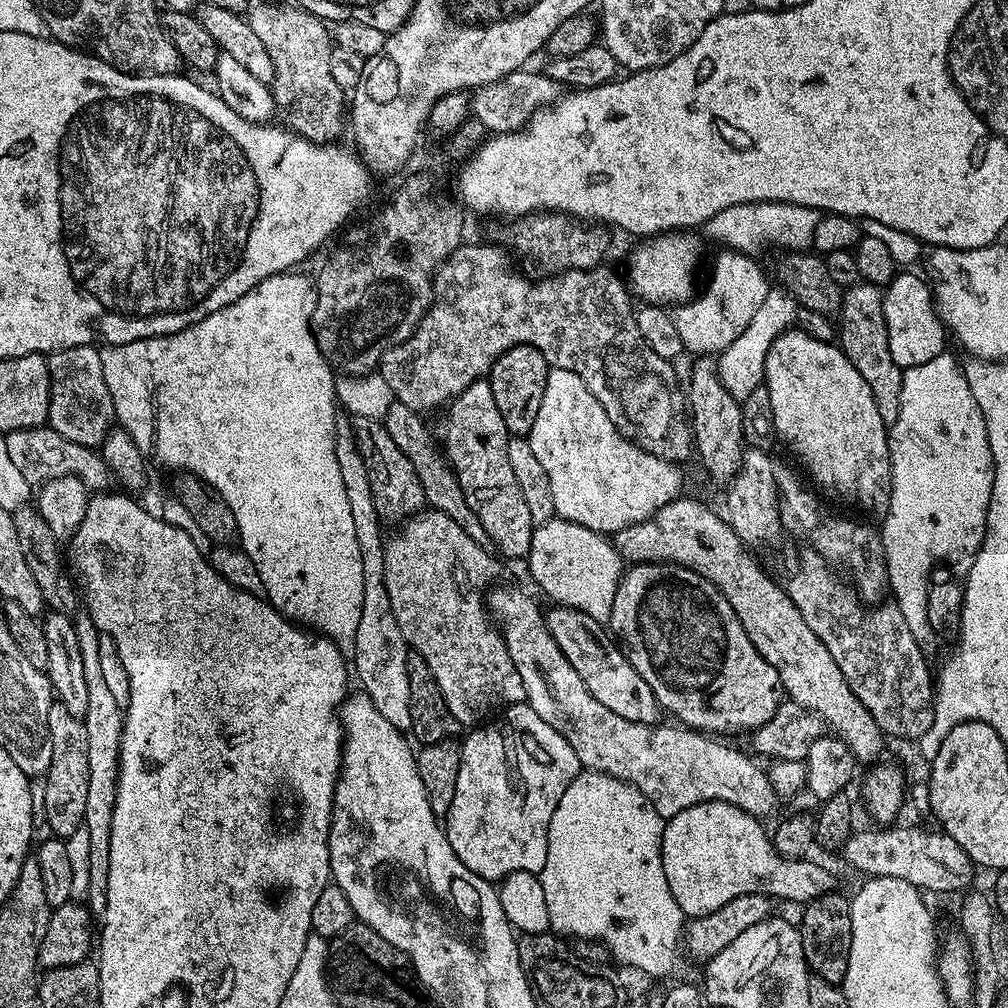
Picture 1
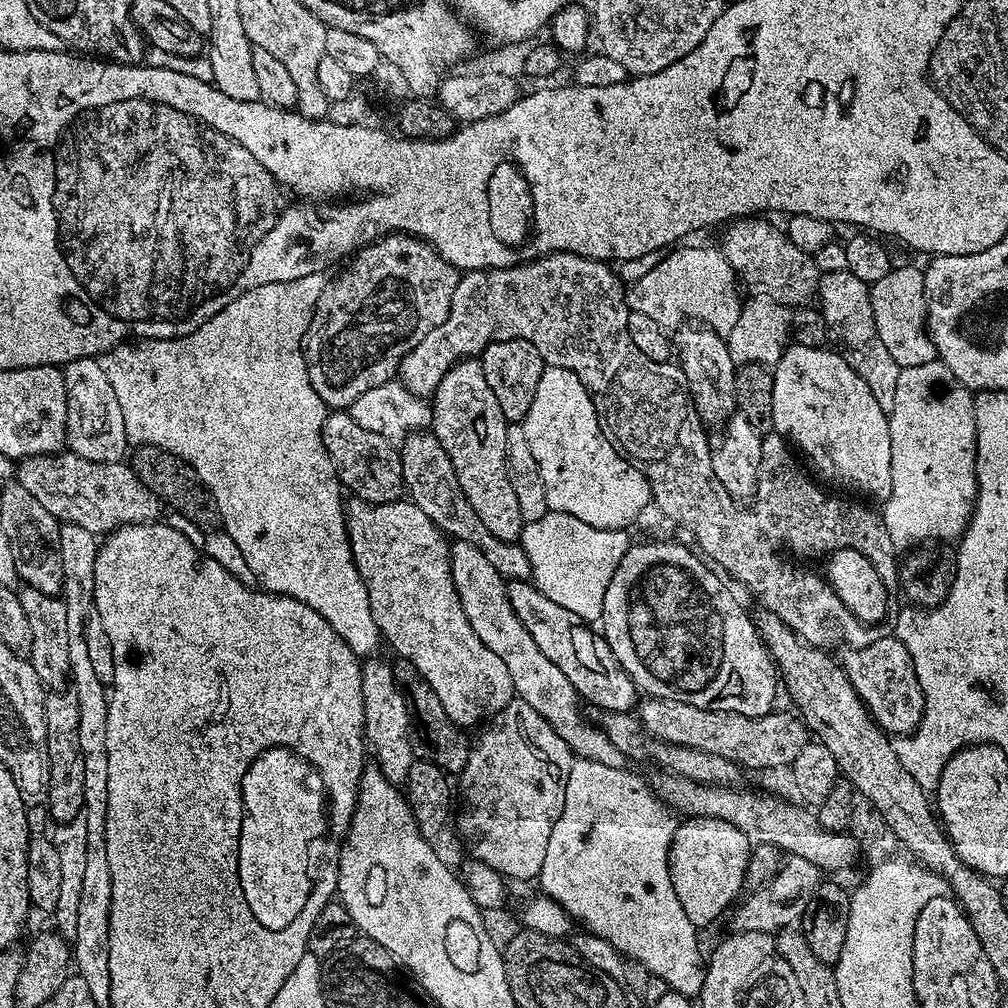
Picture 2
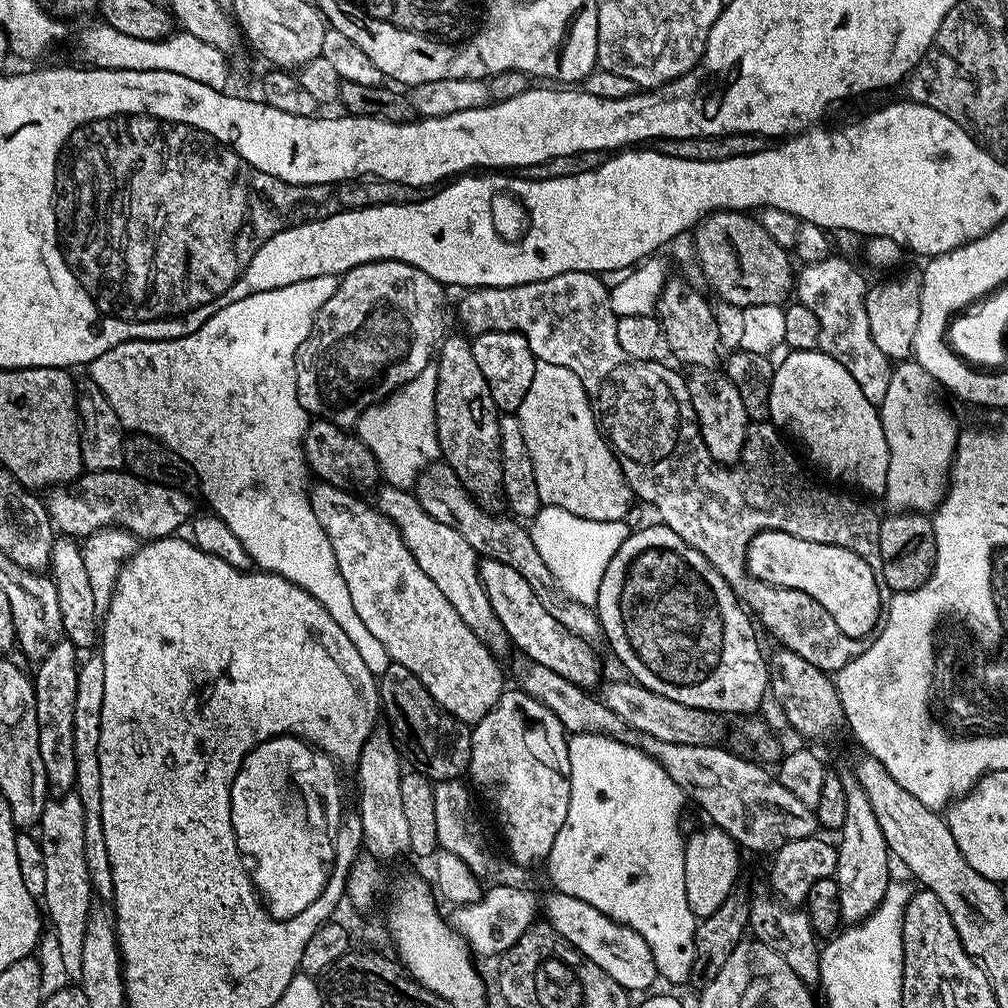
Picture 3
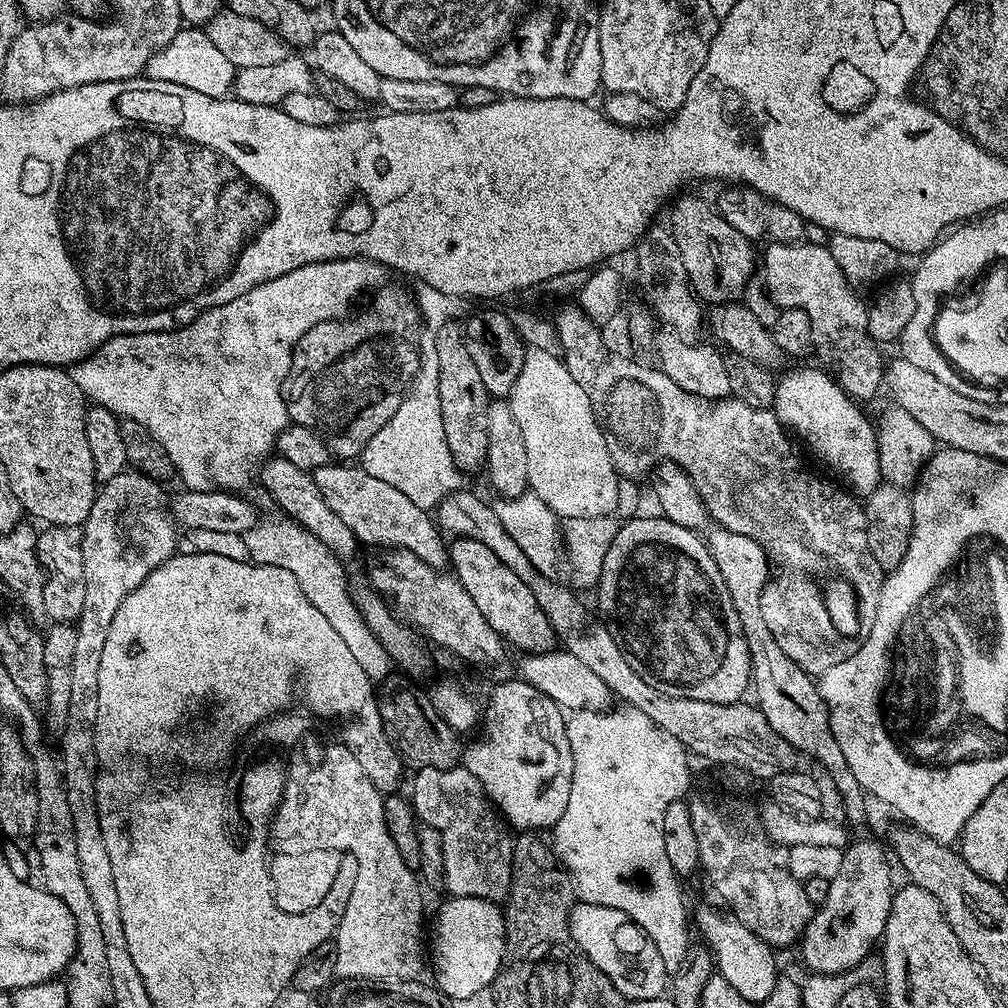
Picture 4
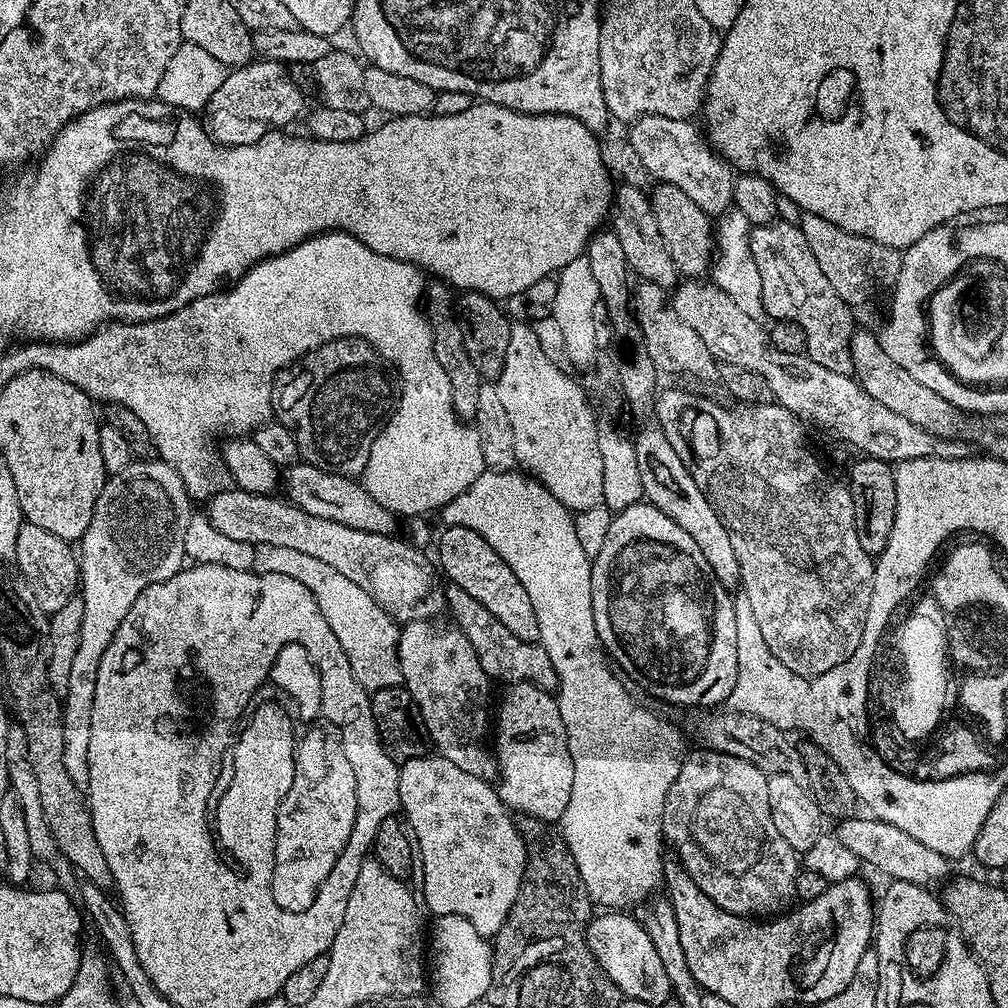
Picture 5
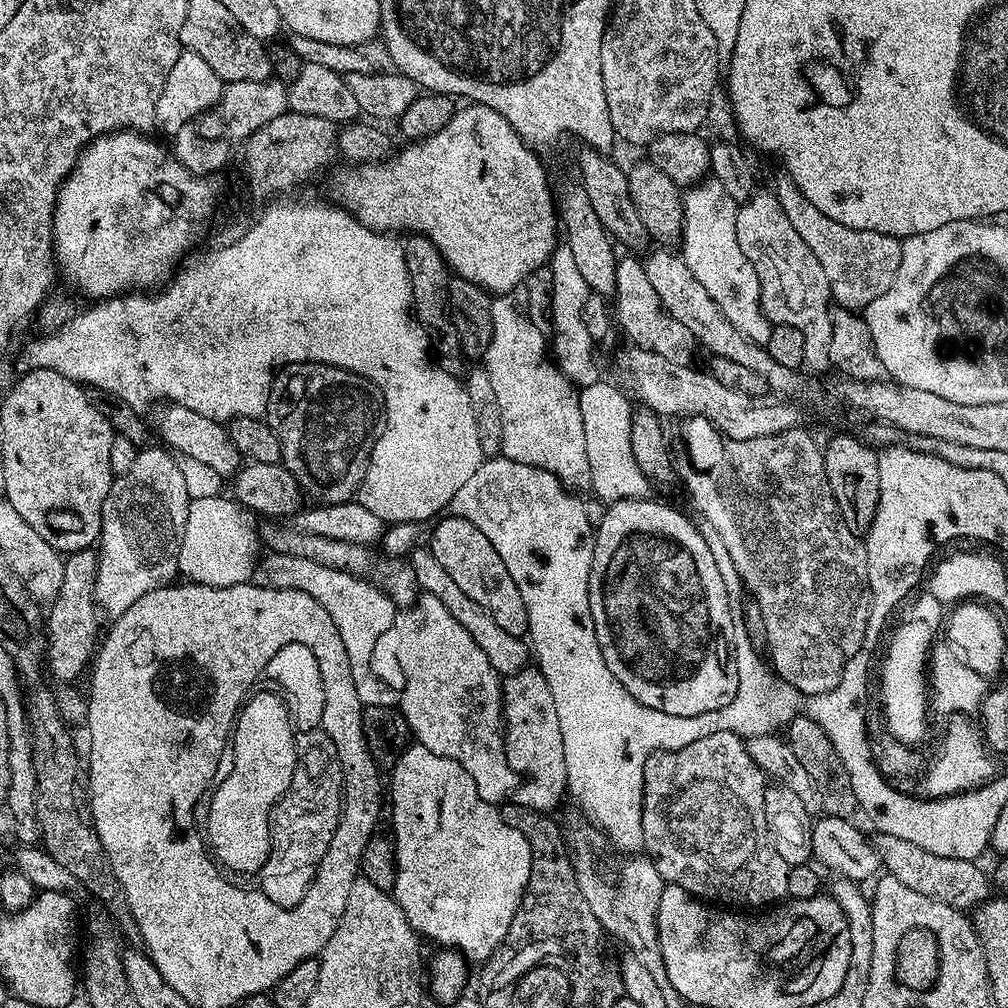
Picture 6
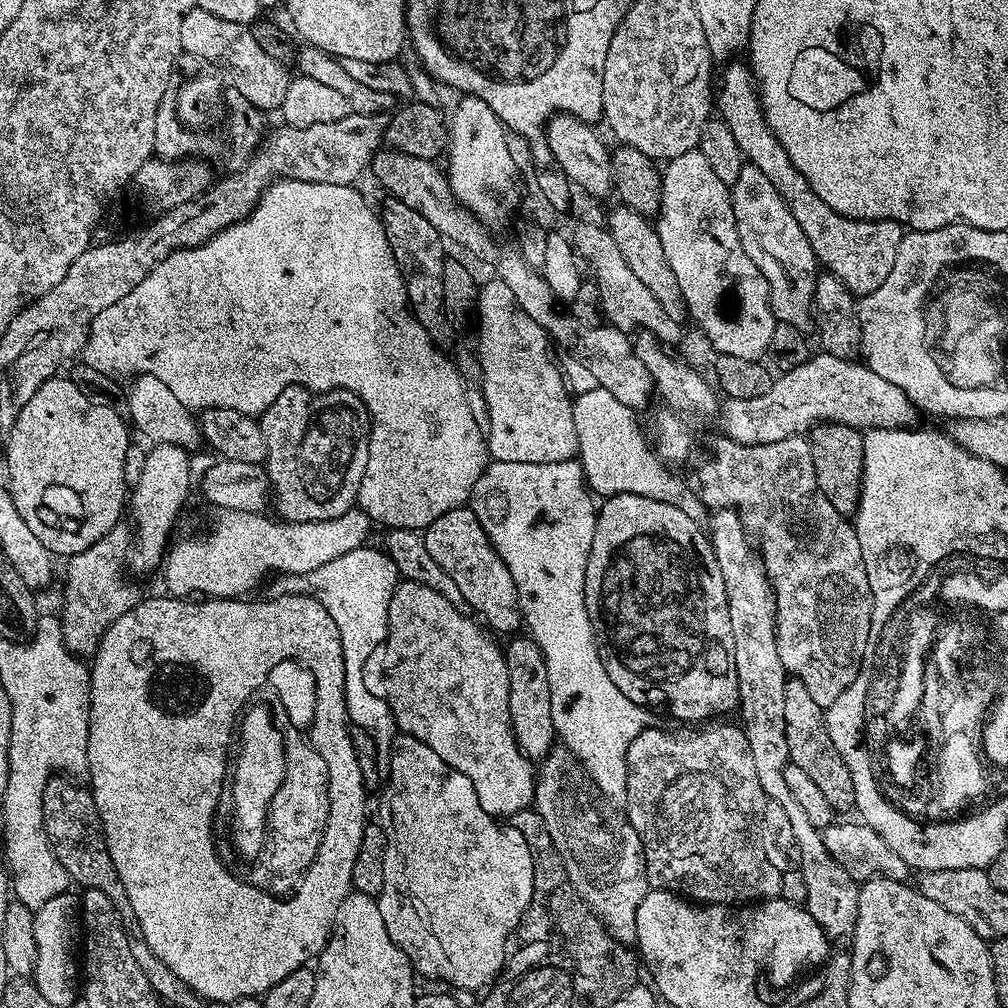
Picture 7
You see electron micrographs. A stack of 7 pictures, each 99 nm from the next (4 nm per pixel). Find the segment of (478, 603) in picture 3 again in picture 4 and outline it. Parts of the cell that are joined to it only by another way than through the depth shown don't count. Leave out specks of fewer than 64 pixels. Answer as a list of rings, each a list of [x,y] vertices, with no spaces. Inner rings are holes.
[[[329,462],[317,468],[312,478],[326,506],[330,506],[330,510],[334,510],[334,514],[338,514],[346,526],[350,526],[357,541],[369,540],[372,544],[384,544],[380,546],[385,549],[405,548],[410,550],[410,554],[422,558],[422,562],[443,569],[448,564],[448,544],[443,540],[445,537],[437,521],[425,509],[414,506],[406,494],[382,482],[382,478],[374,478],[374,474],[359,466],[348,467],[352,466]]]

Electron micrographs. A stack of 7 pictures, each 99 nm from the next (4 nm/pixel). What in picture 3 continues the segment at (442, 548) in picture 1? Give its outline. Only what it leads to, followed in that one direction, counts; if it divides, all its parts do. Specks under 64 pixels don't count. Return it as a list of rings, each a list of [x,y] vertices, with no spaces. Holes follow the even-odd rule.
[[[316,482],[311,485],[308,501],[316,515],[319,528],[326,530],[326,538],[330,538],[332,559],[338,562],[338,570],[342,570],[342,579],[346,581],[346,590],[350,590],[350,602],[354,602],[354,614],[362,618],[362,626],[386,646],[389,661],[406,666],[430,690],[434,702],[442,706],[454,718],[463,720],[465,724],[475,725],[477,720],[487,714],[498,702],[498,698],[506,690],[504,674],[496,662],[497,657],[487,644],[462,622],[458,610],[450,606],[446,594],[434,586],[433,580],[422,574],[422,566],[414,562],[414,554],[402,542],[400,532],[391,520],[380,511],[379,507],[359,500],[347,487],[336,482]]]

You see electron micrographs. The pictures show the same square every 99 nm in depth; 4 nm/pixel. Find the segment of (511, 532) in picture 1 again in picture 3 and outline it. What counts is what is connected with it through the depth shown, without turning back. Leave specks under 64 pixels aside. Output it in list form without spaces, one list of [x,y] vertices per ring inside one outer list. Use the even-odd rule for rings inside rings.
[[[467,335],[447,336],[439,341],[438,355],[434,360],[437,366],[436,433],[440,455],[443,463],[448,464],[454,474],[458,474],[458,482],[466,486],[468,493],[480,505],[486,510],[496,510],[501,507],[504,494],[500,461],[500,416],[494,406],[494,398],[490,398],[490,386],[486,386],[486,378],[482,378],[482,369],[474,359],[471,339]]]

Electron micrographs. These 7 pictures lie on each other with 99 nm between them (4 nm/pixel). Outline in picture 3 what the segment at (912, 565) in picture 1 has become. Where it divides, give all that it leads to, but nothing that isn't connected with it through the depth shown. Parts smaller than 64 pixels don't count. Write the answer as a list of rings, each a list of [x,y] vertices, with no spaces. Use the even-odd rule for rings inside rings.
[[[915,359],[897,363],[892,370],[890,386],[886,386],[886,398],[878,406],[882,434],[886,434],[886,446],[890,454],[890,466],[886,474],[886,490],[883,499],[888,500],[889,509],[931,513],[944,499],[952,470],[952,457],[956,455],[958,431],[956,420],[936,401],[938,385]]]

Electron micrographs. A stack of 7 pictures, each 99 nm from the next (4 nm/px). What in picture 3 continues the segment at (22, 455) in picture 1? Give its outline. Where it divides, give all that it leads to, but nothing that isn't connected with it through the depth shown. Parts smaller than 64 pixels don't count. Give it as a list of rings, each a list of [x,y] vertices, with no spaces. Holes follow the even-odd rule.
[[[127,470],[114,472],[85,471],[80,479],[71,486],[57,486],[47,493],[46,507],[48,517],[53,525],[60,528],[65,537],[87,538],[100,528],[111,528],[113,525],[123,526],[137,538],[159,538],[179,533],[180,527],[193,519],[192,499],[183,488],[169,488],[166,484],[153,484],[139,480]]]

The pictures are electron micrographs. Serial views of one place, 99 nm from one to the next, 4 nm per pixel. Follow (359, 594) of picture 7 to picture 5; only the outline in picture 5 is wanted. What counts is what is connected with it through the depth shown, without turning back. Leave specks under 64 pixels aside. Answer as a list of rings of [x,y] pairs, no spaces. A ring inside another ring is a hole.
[[[259,545],[256,548],[252,568],[262,574],[286,574],[286,578],[302,582],[302,586],[306,586],[306,590],[314,594],[318,610],[322,610],[322,618],[326,618],[330,630],[334,630],[334,638],[338,638],[342,650],[346,650],[346,658],[350,658],[350,670],[354,670],[354,678],[358,678],[358,682],[367,692],[371,694],[378,690],[399,688],[403,685],[404,679],[400,673],[398,658],[401,625],[382,624],[386,620],[382,606],[378,606],[378,602],[374,602],[374,598],[370,598],[370,594],[362,590],[362,586],[338,574],[334,566],[326,566],[326,562],[309,560],[298,550],[289,550],[286,546]],[[366,680],[378,680],[378,684],[382,680],[385,686],[370,686],[370,682],[366,685]]]

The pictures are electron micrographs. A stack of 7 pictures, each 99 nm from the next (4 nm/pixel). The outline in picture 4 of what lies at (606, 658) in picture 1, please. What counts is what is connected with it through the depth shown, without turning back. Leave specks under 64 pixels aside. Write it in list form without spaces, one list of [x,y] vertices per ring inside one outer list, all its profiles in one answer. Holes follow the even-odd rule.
[[[462,536],[448,544],[448,564],[452,575],[462,582],[466,594],[474,598],[474,606],[482,610],[482,618],[494,626],[505,645],[521,648],[519,651],[524,654],[550,652],[557,647],[556,632],[542,606],[538,606],[538,598],[534,598],[530,586],[526,586],[526,582],[522,582],[522,578],[494,554],[494,550],[482,546],[482,542],[474,542],[474,538]]]

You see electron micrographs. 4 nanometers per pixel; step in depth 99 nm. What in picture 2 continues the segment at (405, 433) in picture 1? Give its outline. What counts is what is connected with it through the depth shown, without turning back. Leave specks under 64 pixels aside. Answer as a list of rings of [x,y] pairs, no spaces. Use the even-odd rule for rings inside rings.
[[[432,431],[409,432],[399,445],[398,451],[407,499],[416,504],[418,510],[426,514],[426,518],[433,520],[441,532],[447,534],[453,541],[465,540],[478,546],[478,550],[486,554],[490,566],[494,566],[494,570],[498,570],[498,574],[503,576],[505,581],[531,581],[532,572],[527,554],[519,543],[494,538],[494,534],[490,534],[490,530],[482,526],[482,518],[474,514],[474,506],[470,506],[466,494],[462,494],[462,486],[458,486],[458,474],[454,474],[454,466],[450,466],[450,454],[442,450],[442,442],[438,442]]]

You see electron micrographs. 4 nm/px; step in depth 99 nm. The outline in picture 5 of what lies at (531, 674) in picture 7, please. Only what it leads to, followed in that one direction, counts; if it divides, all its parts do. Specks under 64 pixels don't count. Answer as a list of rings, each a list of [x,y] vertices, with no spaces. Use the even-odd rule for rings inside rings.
[[[530,682],[509,684],[503,690],[500,713],[494,716],[494,755],[500,800],[513,813],[559,822],[570,800],[574,762],[570,758],[566,726],[556,696],[549,689]]]

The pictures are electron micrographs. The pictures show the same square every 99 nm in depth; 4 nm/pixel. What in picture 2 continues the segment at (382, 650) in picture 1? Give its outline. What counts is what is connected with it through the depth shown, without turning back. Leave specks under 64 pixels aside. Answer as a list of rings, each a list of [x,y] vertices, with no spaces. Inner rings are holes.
[[[368,658],[363,661],[362,700],[365,739],[379,760],[377,767],[389,781],[402,784],[407,781],[409,768],[416,758],[412,741],[411,708],[407,697],[400,691],[389,661]]]

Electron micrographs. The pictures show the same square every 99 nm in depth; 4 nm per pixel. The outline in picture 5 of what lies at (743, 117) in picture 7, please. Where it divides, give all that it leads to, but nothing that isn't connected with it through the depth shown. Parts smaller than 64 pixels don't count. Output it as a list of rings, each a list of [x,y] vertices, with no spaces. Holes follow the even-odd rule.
[[[809,212],[799,218],[798,226],[806,238],[806,246],[810,246],[830,286],[834,286],[834,294],[838,294],[838,298],[842,298],[845,304],[864,304],[874,299],[879,292],[887,293],[895,285],[904,261],[901,249],[882,246],[882,242],[862,238],[862,234],[854,234],[850,230],[842,230],[842,226],[834,226],[834,222],[826,222],[826,218],[818,218]]]

